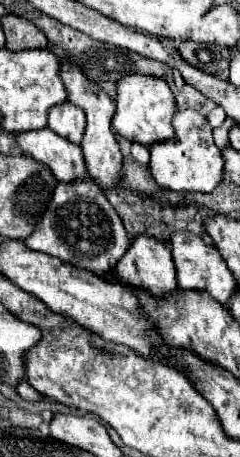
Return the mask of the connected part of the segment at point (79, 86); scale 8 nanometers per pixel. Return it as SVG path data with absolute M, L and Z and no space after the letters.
M70 62L62 64L60 78L62 78L62 82L64 82L66 90L68 90L68 100L72 104L80 106L84 110L84 114L86 114L86 132L84 132L84 138L80 142L80 148L84 152L88 174L90 174L92 180L98 180L102 186L114 188L120 182L120 176L122 176L122 152L118 148L116 136L114 136L114 132L110 128L110 120L114 116L116 104L94 82L90 82L90 80L86 82L86 76L82 74L82 70L74 68Z

